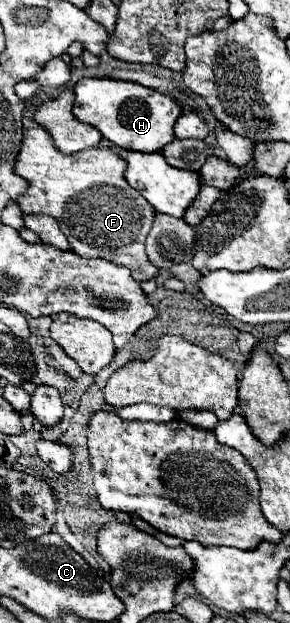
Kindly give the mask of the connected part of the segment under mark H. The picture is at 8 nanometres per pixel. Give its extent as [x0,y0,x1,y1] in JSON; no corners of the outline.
[74,78,182,152]

